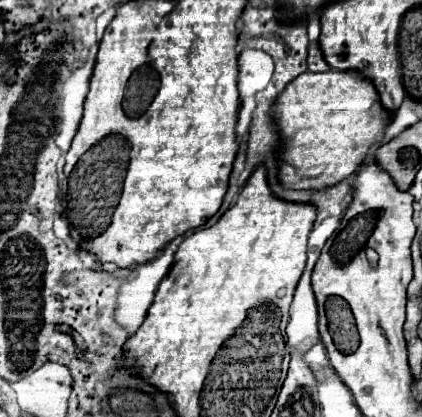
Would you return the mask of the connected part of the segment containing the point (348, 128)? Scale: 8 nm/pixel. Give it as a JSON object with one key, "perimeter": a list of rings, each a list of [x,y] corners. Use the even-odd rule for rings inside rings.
{"perimeter":[[[304,72],[278,96],[276,124],[284,140],[280,180],[290,188],[326,188],[356,172],[370,152],[382,144],[392,114],[376,100],[376,88],[360,72]]]}

